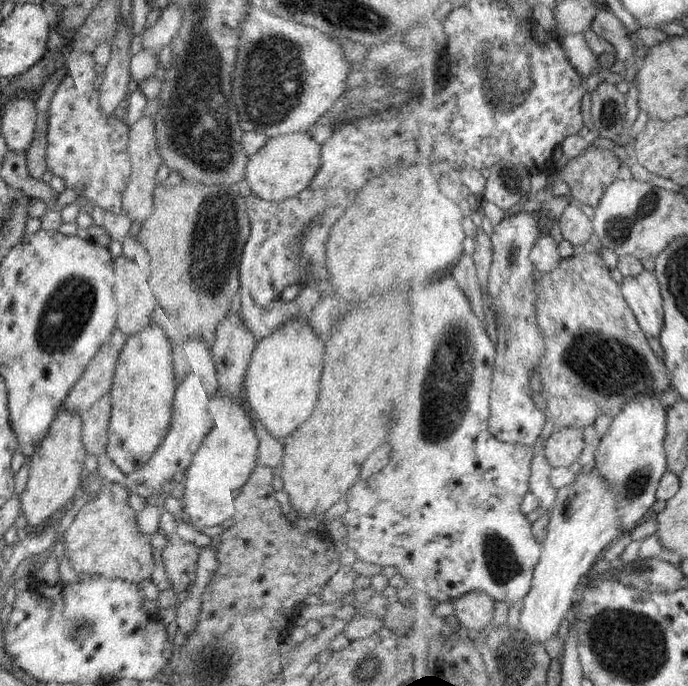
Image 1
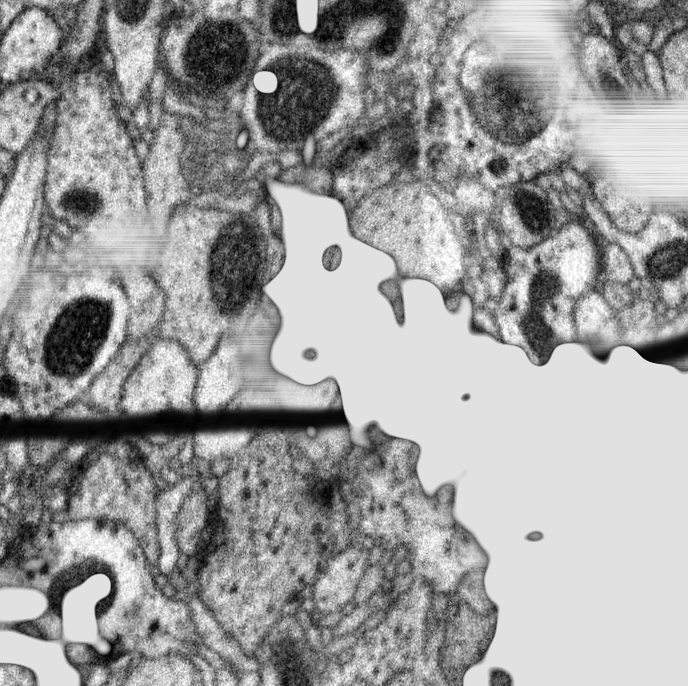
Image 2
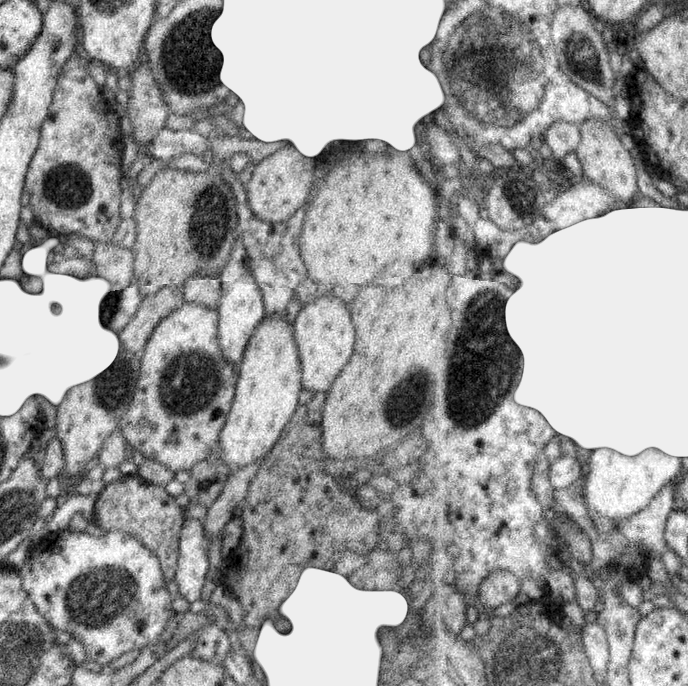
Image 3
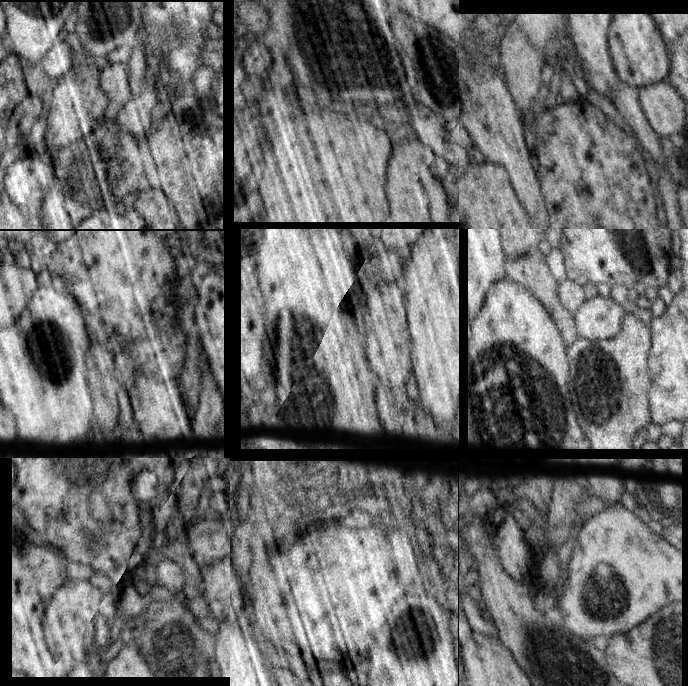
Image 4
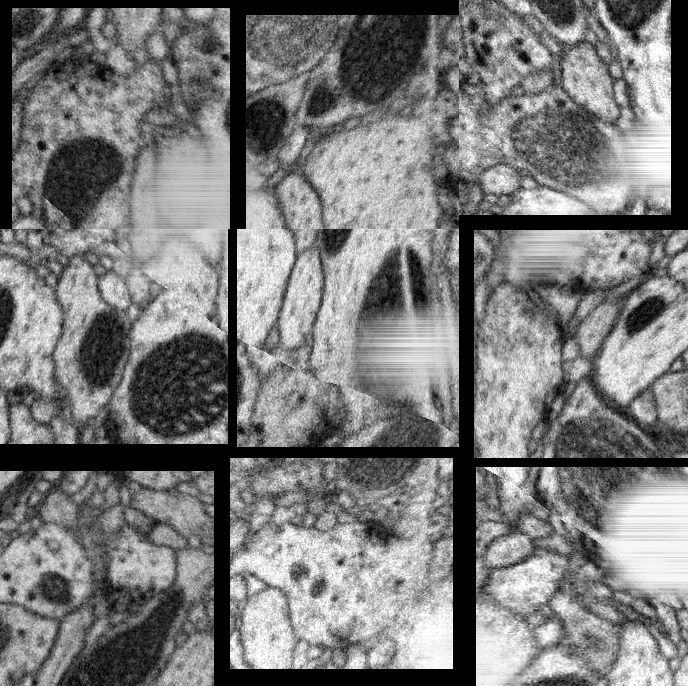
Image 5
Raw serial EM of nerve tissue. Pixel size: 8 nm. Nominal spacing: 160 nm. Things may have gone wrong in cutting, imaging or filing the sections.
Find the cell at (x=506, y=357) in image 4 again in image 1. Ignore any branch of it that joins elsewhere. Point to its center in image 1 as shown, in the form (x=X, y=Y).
(x=142, y=402)

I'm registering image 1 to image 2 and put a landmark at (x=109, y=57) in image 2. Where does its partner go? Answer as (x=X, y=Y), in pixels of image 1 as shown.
(x=98, y=26)

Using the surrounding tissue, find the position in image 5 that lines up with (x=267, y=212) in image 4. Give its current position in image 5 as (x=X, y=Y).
(x=426, y=201)

